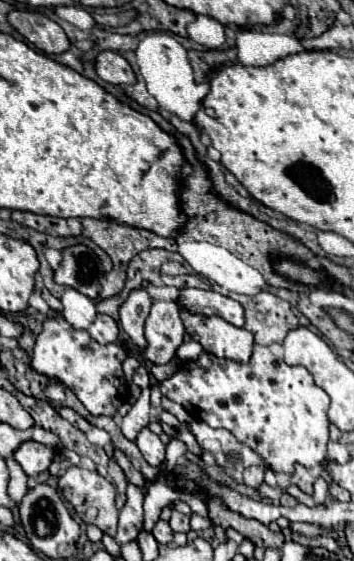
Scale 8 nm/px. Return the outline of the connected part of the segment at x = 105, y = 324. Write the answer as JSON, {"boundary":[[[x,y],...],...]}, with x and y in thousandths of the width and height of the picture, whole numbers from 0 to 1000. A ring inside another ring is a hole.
{"boundary":[[[277,558],[277,565],[266,569],[266,576],[249,583],[249,594],[282,615],[299,615],[299,611],[322,611],[333,604],[339,590],[333,590],[333,579],[328,579],[328,572],[316,565]]]}

